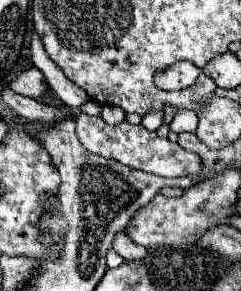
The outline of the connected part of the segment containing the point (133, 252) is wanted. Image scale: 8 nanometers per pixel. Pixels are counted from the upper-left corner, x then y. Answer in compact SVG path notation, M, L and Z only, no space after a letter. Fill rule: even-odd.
M116 236L114 250L126 260L142 260L146 256L146 248L134 244L128 236Z

